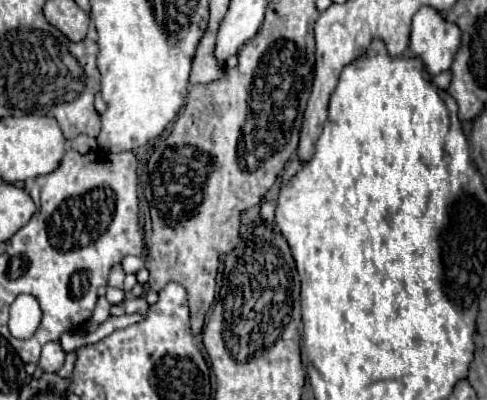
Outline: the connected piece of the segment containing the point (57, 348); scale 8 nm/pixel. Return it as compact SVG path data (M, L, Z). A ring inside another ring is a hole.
M49 342L43 346L41 358L39 358L39 368L43 372L57 372L63 366L65 360L65 350L57 342Z

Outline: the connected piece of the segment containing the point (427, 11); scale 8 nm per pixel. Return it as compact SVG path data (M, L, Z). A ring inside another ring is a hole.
M423 6L413 16L411 54L421 58L427 72L437 76L451 68L451 62L461 46L461 30L457 24L447 22L443 14L431 6Z

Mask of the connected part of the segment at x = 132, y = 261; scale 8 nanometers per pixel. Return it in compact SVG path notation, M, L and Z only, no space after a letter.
M127 256L121 265L126 274L137 274L137 272L145 266L145 259L143 257Z

